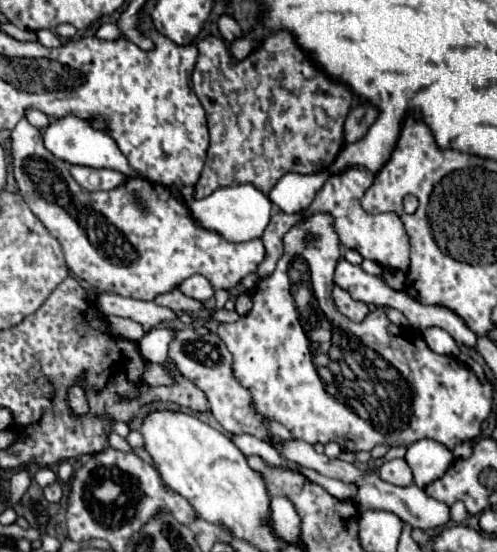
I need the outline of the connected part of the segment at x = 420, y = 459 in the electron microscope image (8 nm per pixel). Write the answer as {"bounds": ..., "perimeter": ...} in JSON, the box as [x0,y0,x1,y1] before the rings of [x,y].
{"bounds":[404,439,454,489],"perimeter":[[[422,439],[408,447],[404,459],[414,473],[414,483],[424,489],[448,471],[454,461],[454,455],[448,447],[440,445],[438,441]]]}

